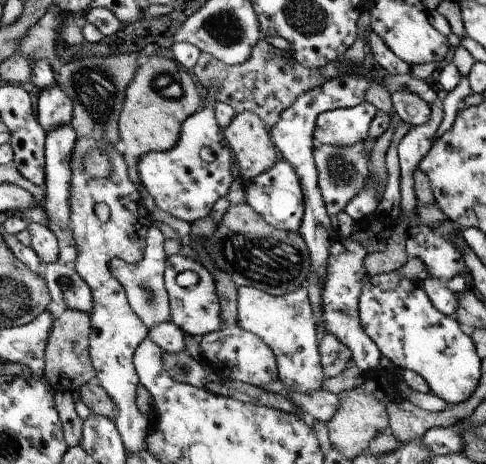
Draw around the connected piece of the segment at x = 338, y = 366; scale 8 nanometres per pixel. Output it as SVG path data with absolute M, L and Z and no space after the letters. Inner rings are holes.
M326 333L319 342L318 350L325 378L338 376L352 363L350 348L344 346L336 336Z

